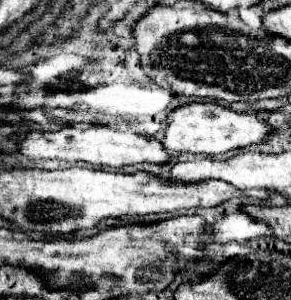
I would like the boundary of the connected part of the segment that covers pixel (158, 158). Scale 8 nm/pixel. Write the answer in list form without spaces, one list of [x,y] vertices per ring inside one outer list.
[[[65,126],[57,132],[29,132],[19,138],[19,152],[37,158],[37,160],[61,160],[61,162],[85,162],[93,168],[109,166],[109,168],[123,168],[127,164],[167,164],[173,156],[165,150],[165,146],[155,138],[145,138],[133,132],[119,132],[107,126]]]

